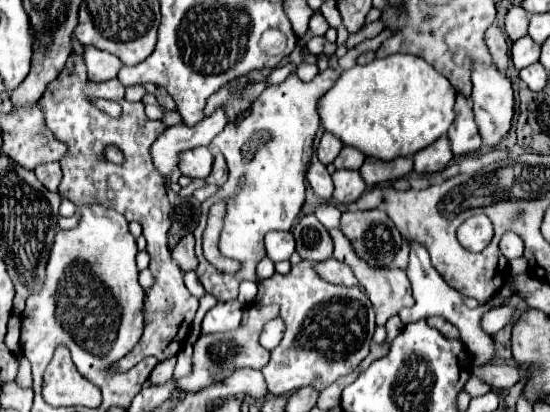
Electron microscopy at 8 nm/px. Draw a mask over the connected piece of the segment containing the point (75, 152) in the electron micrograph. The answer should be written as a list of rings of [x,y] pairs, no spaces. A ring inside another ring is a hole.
[[[71,53],[65,69],[47,85],[39,105],[45,113],[47,127],[69,147],[69,153],[59,161],[63,169],[59,193],[71,199],[75,205],[101,203],[123,213],[127,221],[141,223],[143,235],[147,239],[147,253],[151,257],[149,269],[155,275],[155,285],[145,297],[145,331],[135,349],[125,359],[111,365],[111,371],[123,373],[149,355],[155,355],[159,361],[173,357],[185,343],[185,335],[189,333],[199,301],[187,291],[183,283],[183,271],[169,253],[167,231],[171,227],[171,205],[167,199],[165,179],[155,171],[149,155],[149,147],[159,137],[159,133],[163,133],[165,125],[161,121],[149,121],[143,111],[143,103],[129,103],[125,99],[125,87],[117,79],[109,79],[101,85],[89,83],[85,61],[77,53]],[[87,95],[117,101],[123,107],[121,117],[113,119],[107,113],[95,109],[87,101]],[[109,145],[115,145],[125,155],[121,165],[115,165],[105,157],[105,149]]]

